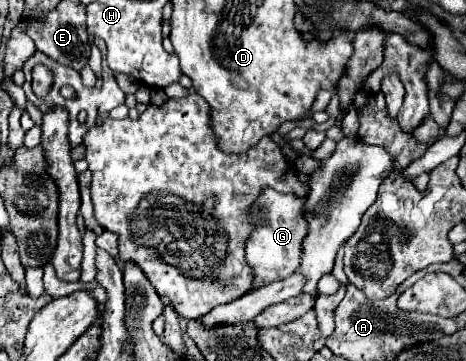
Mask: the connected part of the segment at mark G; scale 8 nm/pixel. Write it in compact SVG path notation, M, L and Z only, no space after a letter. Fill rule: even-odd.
M263 188L259 198L245 210L245 216L249 216L249 224L253 226L253 232L245 244L245 252L247 262L253 268L255 288L285 280L299 270L303 256L303 240L309 234L309 222L305 220L305 200L305 196L281 194L273 188Z

